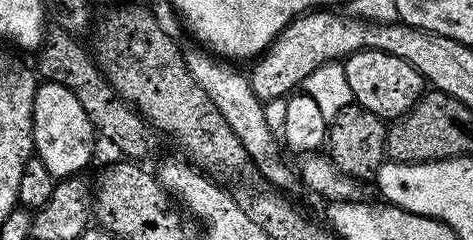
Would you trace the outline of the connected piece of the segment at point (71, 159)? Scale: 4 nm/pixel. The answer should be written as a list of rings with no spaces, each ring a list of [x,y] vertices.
[[[41,83],[34,94],[34,114],[32,115],[32,142],[35,155],[57,178],[67,178],[83,173],[83,168],[92,160],[98,133],[93,128],[86,110],[78,103],[78,98],[66,90],[66,86]]]

